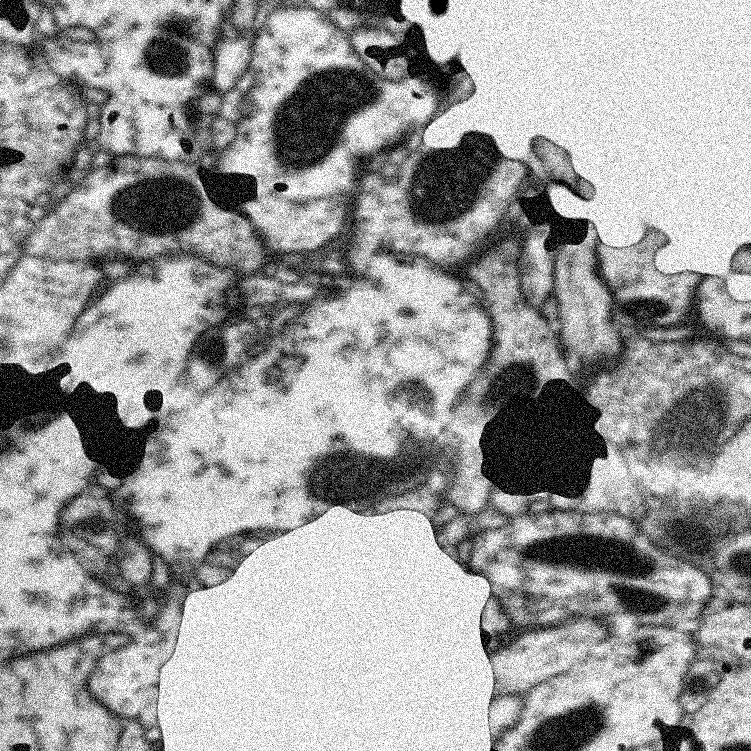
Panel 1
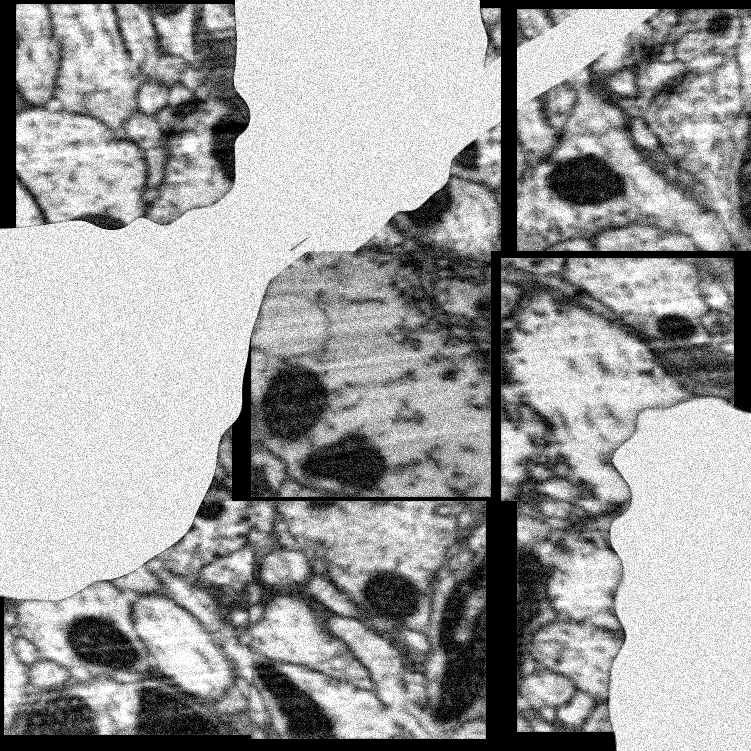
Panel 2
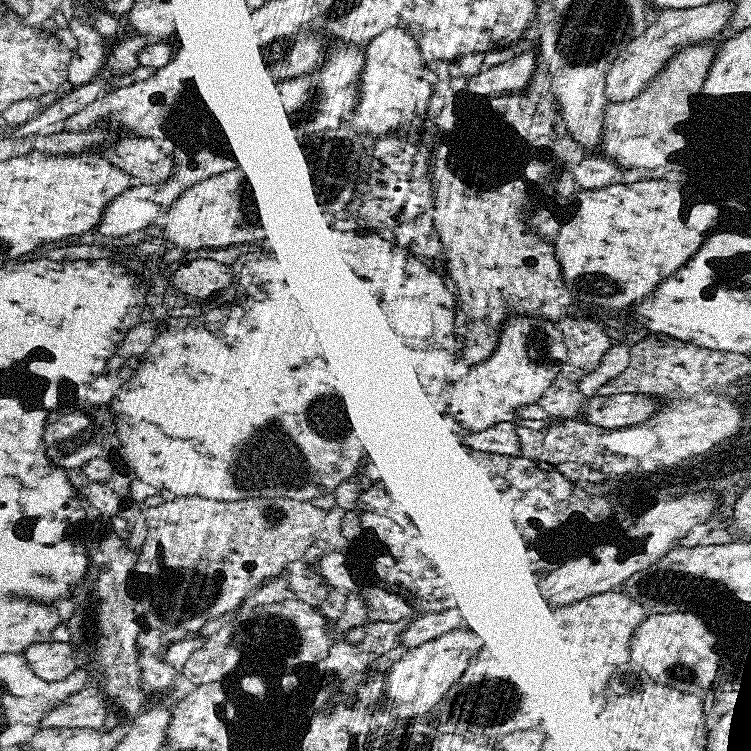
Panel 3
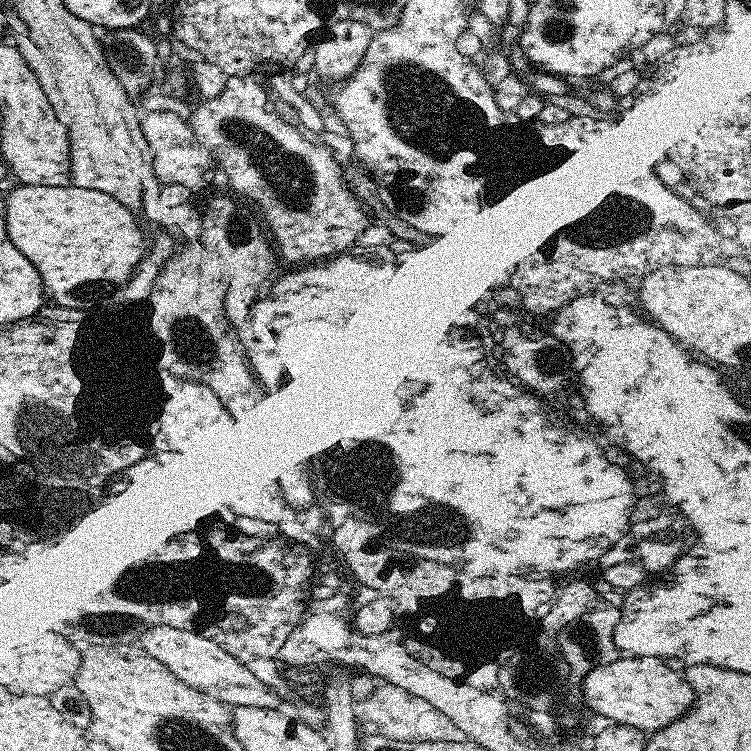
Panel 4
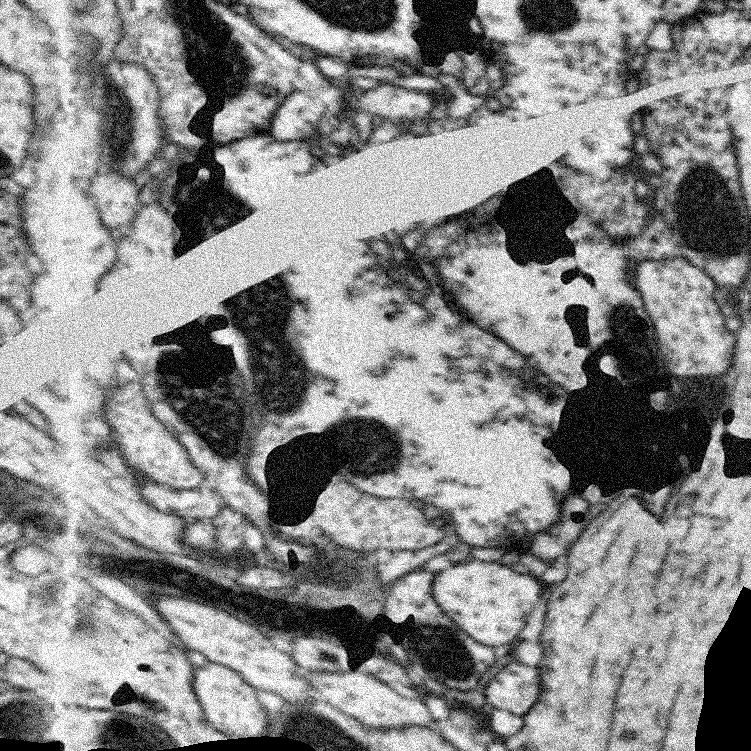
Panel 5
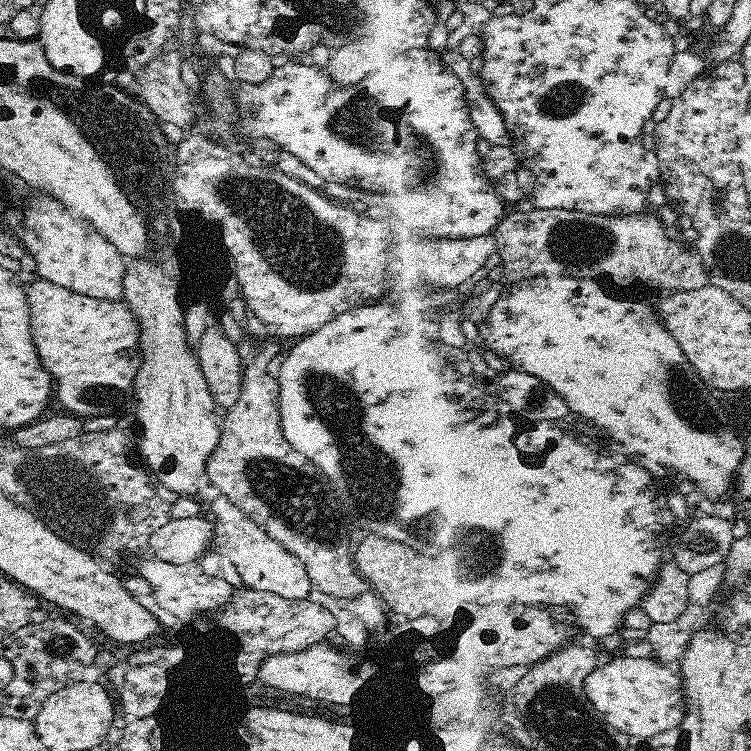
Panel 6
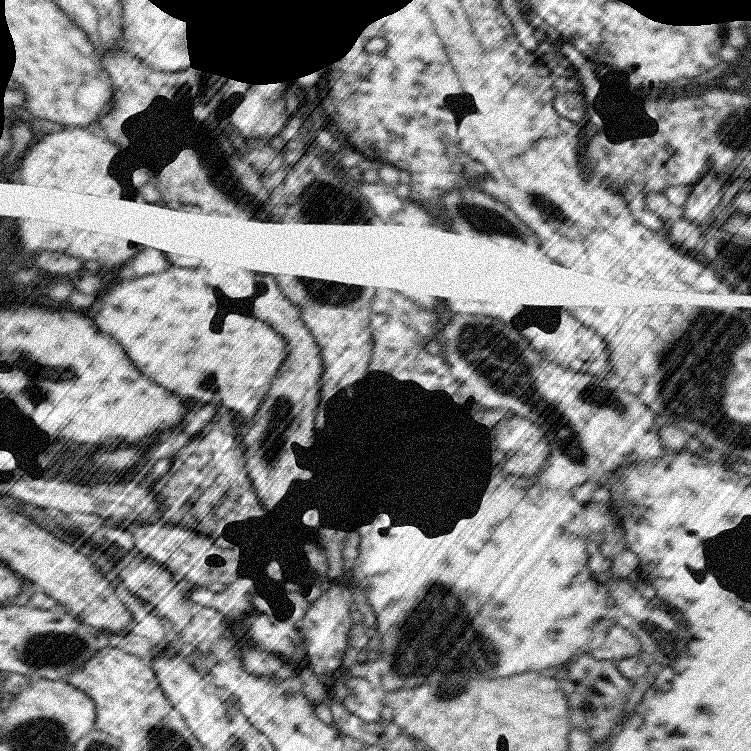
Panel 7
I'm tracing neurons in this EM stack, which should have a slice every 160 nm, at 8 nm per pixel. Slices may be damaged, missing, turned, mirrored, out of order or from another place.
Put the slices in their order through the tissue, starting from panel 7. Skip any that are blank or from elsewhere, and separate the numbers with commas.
7, 3, 2, 4, 1, 6, 5

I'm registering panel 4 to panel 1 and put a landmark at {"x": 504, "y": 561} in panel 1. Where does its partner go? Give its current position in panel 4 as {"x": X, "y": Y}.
{"x": 272, "y": 589}

